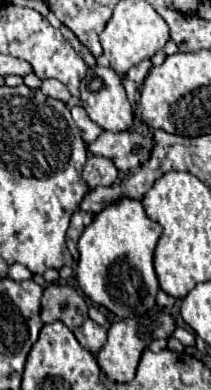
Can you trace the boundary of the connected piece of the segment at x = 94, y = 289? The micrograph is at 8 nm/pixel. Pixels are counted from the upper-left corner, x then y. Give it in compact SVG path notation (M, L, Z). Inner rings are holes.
M122 198L120 202L106 206L96 214L94 222L78 240L80 260L76 278L82 292L92 302L114 312L118 318L132 318L150 310L156 304L156 294L160 290L158 276L154 272L154 250L160 234L162 226L146 216L142 202Z

